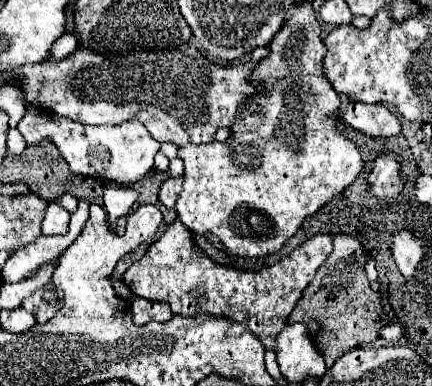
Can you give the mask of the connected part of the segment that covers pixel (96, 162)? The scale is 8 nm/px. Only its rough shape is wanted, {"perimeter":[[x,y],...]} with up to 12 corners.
{"perimeter":[[28,107],[28,145],[50,137],[74,173],[118,185],[152,169],[138,121],[82,125]]}

